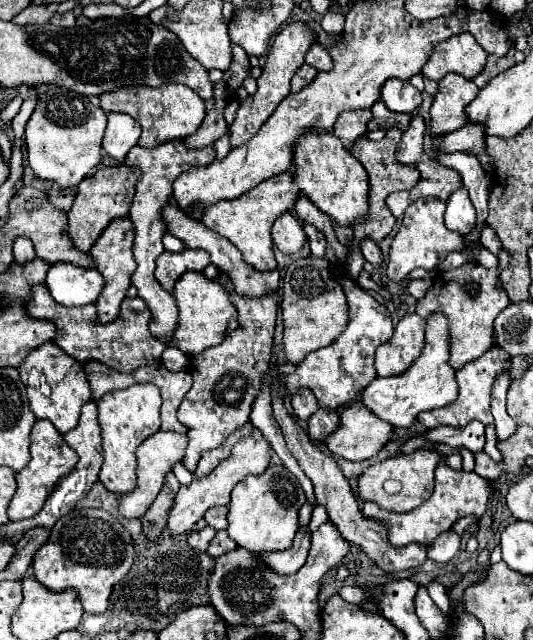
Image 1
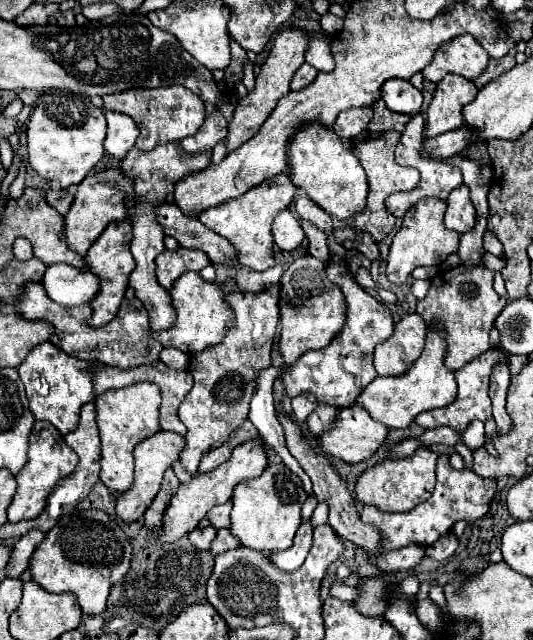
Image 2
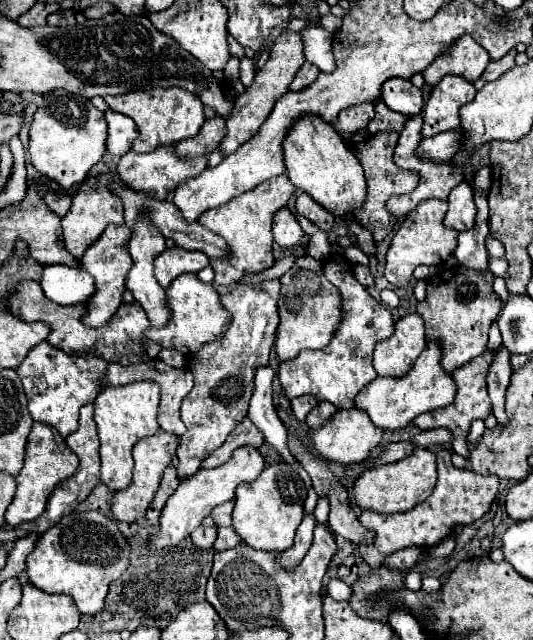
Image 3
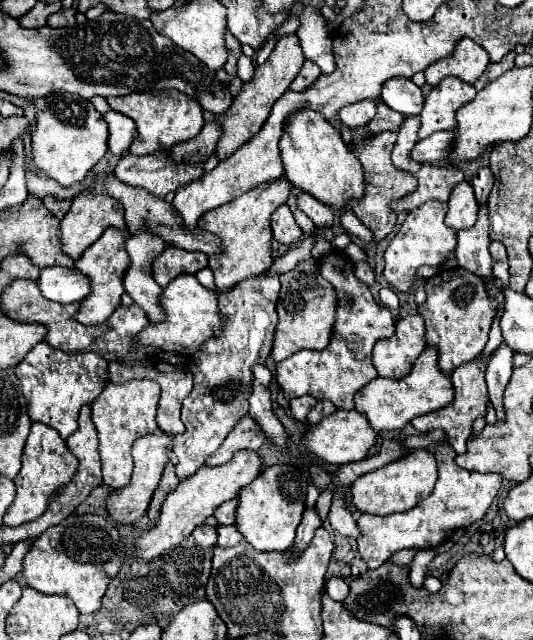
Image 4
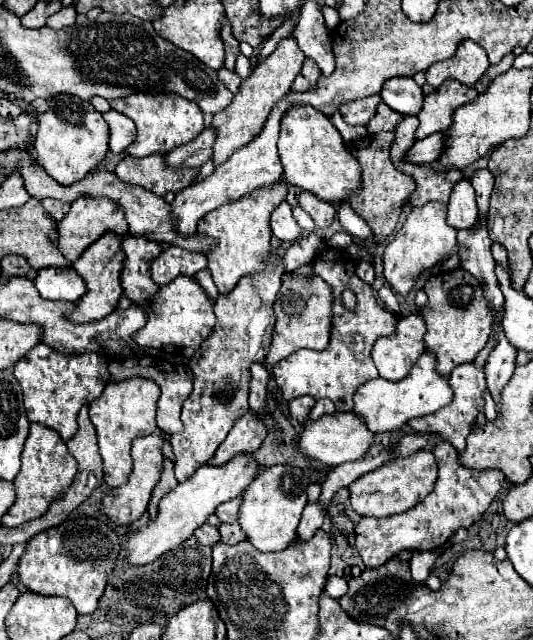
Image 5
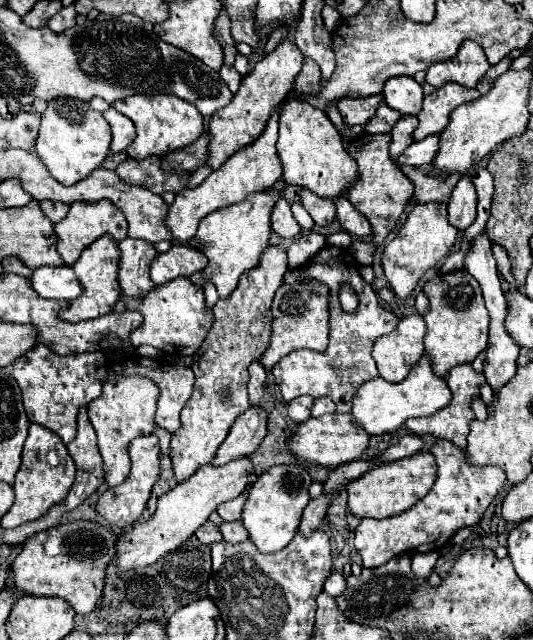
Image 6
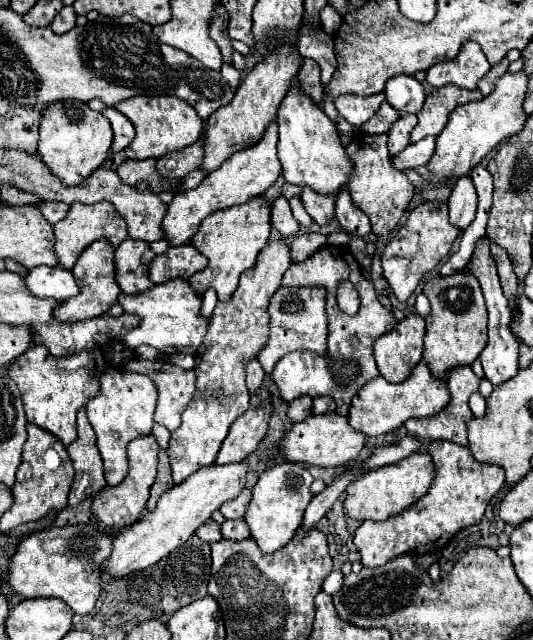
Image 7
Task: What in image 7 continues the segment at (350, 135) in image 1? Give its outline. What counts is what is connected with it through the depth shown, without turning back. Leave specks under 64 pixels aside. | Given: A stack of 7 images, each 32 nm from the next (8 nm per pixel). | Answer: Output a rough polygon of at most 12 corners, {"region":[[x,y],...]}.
{"region":[[384,92],[368,98],[342,94],[336,108],[352,126],[376,114]]}

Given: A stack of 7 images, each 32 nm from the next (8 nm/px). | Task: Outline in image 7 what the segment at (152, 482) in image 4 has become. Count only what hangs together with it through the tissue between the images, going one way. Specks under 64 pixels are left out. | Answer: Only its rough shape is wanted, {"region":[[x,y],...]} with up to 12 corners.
{"region":[[152,434],[128,444],[128,476],[92,500],[112,530],[134,524],[156,478]]}

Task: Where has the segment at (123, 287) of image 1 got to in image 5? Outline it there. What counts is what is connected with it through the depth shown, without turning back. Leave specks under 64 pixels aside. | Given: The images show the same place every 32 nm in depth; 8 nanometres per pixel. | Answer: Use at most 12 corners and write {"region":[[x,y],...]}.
{"region":[[106,232],[72,268],[86,294],[70,322],[92,322],[114,312],[124,252]]}

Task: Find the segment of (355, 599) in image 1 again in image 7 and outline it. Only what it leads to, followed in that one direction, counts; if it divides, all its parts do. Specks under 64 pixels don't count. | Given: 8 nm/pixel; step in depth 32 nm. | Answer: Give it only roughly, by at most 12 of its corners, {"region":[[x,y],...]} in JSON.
{"region":[[330,572],[322,590],[336,594],[342,588],[342,572]]}

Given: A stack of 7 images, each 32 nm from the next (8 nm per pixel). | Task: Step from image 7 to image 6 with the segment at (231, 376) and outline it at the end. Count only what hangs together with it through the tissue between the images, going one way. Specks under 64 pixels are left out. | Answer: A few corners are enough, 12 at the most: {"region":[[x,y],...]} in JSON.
{"region":[[286,248],[240,276],[192,356],[194,394],[172,434],[176,482],[210,464],[250,408]]}

